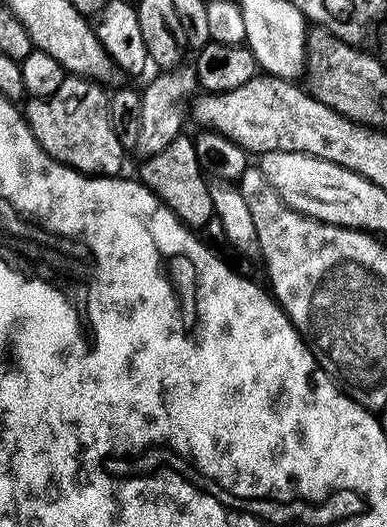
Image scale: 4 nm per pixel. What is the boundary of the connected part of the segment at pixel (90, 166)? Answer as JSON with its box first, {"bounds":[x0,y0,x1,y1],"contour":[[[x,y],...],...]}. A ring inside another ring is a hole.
{"bounds":[25,79,128,178],"contour":[[[87,79],[80,80],[78,84],[79,89],[72,93],[60,91],[50,99],[28,100],[27,109],[25,108],[27,123],[48,157],[89,177],[122,178],[128,150],[113,120],[109,93],[107,97],[103,90],[106,88],[102,84]]]}

